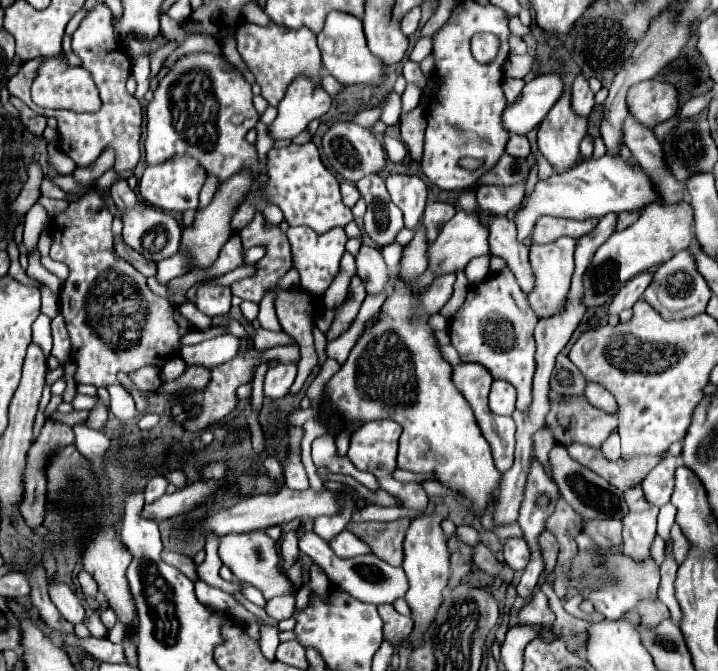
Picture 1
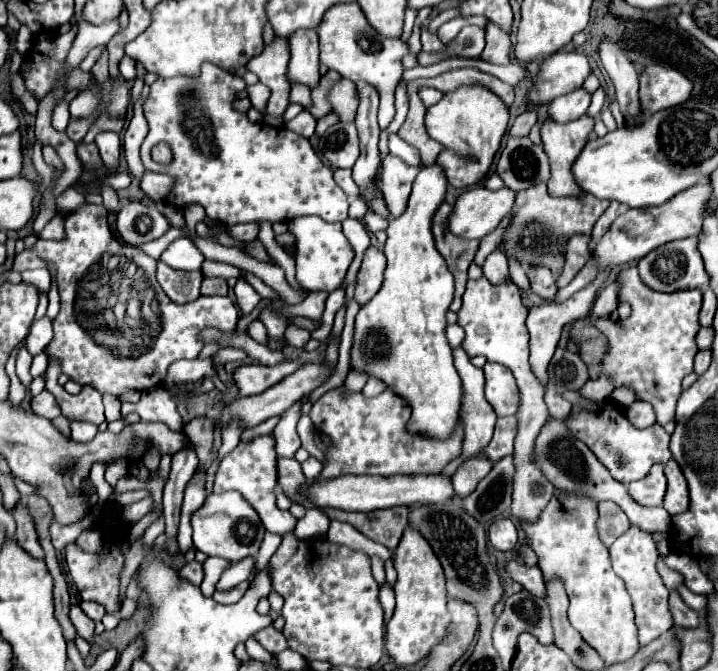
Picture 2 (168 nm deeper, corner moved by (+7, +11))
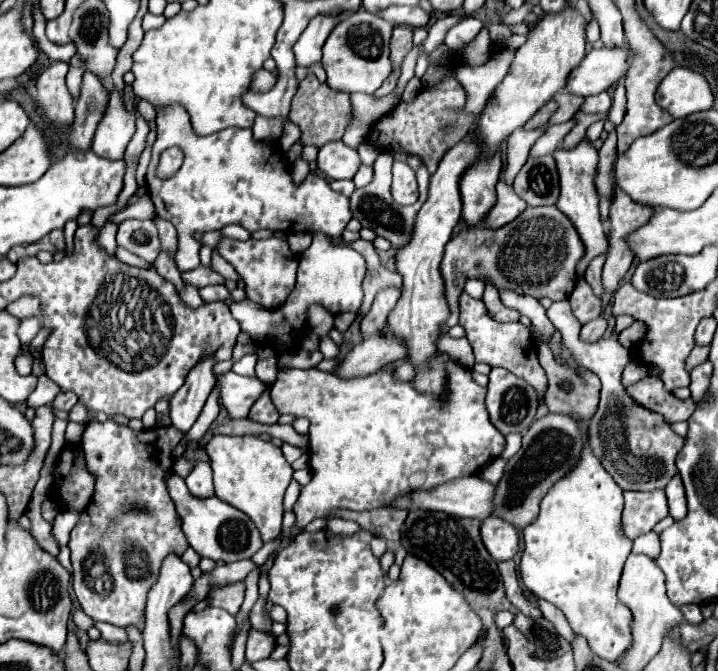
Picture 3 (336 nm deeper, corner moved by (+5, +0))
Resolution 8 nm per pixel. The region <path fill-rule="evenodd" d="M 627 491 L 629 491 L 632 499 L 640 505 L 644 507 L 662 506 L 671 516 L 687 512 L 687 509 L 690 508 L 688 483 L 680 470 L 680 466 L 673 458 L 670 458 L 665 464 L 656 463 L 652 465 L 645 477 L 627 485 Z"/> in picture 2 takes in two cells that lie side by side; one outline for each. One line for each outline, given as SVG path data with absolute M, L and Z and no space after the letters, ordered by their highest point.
M670 458L665 463L664 472L667 479L667 491L663 499L662 507L671 516L687 512L687 509L690 508L688 483L675 459Z
M656 463L645 477L627 485L627 491L634 501L644 507L662 506L667 491L664 468L665 464Z

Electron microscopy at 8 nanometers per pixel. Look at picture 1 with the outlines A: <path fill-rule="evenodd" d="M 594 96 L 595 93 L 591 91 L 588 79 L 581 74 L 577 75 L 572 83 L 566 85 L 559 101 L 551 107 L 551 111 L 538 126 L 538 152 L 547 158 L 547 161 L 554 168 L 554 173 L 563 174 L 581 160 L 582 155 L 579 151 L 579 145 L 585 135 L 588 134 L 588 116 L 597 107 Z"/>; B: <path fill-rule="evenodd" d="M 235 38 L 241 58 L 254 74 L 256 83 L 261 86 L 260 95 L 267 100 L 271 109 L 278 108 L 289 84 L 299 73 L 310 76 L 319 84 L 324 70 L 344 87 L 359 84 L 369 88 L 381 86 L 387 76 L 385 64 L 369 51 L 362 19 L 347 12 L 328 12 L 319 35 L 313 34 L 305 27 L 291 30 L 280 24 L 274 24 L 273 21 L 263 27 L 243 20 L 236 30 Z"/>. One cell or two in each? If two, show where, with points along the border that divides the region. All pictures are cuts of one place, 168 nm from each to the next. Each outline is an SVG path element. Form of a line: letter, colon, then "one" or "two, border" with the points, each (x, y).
A: two, border (569, 84), (570, 107), (579, 116), (587, 118)
B: two, border (316, 35), (315, 38), (323, 69)

